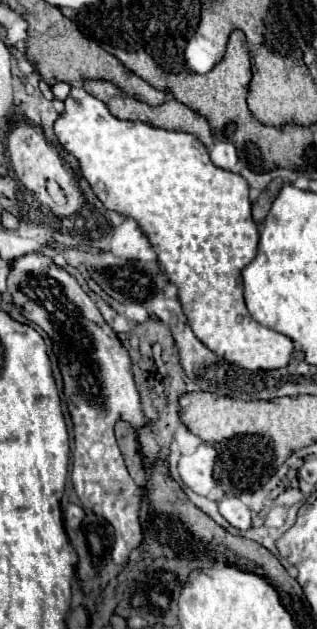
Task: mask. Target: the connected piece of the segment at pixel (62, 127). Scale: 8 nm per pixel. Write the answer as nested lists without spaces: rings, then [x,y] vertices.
[[[72,86],[70,90],[70,96],[66,98],[66,110],[64,114],[56,120],[54,124],[54,134],[58,138],[58,142],[72,154],[78,158],[80,162],[80,170],[82,170],[82,176],[88,180],[88,184],[92,186],[94,194],[100,198],[100,202],[108,208],[108,210],[116,210],[118,214],[124,214],[124,216],[130,216],[138,222],[140,230],[148,236],[148,240],[152,242],[156,254],[158,254],[158,262],[164,266],[170,282],[174,282],[178,286],[178,296],[180,296],[180,302],[182,302],[182,308],[184,308],[184,314],[194,330],[194,334],[198,336],[198,340],[202,344],[206,344],[212,352],[216,352],[220,358],[226,358],[228,362],[234,362],[246,370],[274,370],[274,368],[284,368],[288,366],[292,354],[294,354],[294,342],[284,336],[284,334],[278,334],[276,330],[272,328],[266,328],[262,324],[258,324],[246,310],[246,304],[244,304],[244,298],[242,298],[242,268],[246,264],[252,262],[252,258],[256,256],[256,246],[258,246],[258,226],[254,224],[252,220],[252,212],[250,212],[250,198],[248,198],[248,182],[240,176],[240,174],[234,174],[234,172],[228,172],[228,170],[222,170],[218,166],[214,166],[210,162],[210,156],[208,156],[208,150],[206,146],[202,146],[202,142],[198,138],[194,138],[194,134],[188,134],[188,132],[174,132],[174,130],[164,130],[164,128],[156,128],[156,126],[150,126],[150,124],[144,124],[144,122],[130,122],[130,120],[118,120],[116,116],[112,116],[106,108],[106,104],[98,98],[94,98],[92,94],[88,94],[82,86]]]

